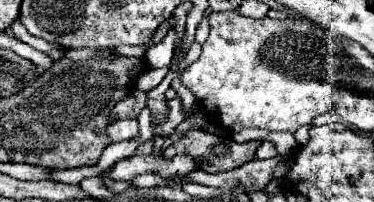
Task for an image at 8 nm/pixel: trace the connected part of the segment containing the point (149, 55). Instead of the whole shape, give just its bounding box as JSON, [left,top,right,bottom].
[145,29,177,69]

